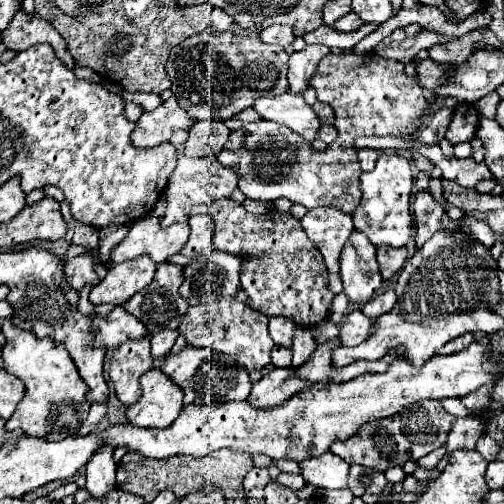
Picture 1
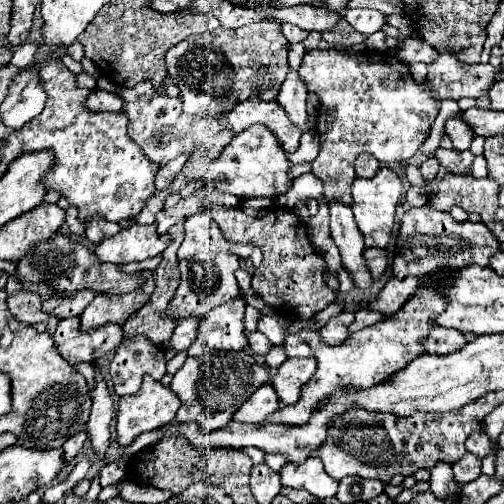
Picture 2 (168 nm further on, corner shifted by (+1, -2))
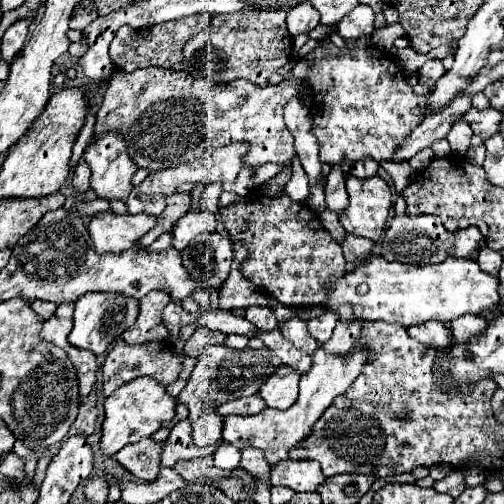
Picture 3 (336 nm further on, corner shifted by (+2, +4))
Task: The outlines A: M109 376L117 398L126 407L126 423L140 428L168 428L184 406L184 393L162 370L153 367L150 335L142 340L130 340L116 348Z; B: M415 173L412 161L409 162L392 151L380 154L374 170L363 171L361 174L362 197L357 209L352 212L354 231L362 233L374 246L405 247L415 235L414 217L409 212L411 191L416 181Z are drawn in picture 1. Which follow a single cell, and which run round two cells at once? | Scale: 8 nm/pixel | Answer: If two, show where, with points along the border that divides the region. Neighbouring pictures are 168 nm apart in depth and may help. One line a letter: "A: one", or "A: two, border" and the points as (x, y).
A: two, border (153, 368), (146, 371), (138, 379), (141, 391), (140, 396), (131, 405), (126, 407)
B: one

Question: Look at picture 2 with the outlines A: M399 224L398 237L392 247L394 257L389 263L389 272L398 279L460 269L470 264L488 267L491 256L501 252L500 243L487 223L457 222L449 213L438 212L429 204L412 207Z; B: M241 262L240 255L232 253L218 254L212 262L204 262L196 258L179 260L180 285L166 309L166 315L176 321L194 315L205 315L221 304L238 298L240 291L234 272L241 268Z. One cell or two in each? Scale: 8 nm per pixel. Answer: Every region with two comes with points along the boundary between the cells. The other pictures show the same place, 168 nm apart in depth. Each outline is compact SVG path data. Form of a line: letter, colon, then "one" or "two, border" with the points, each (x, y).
A: one
B: one

